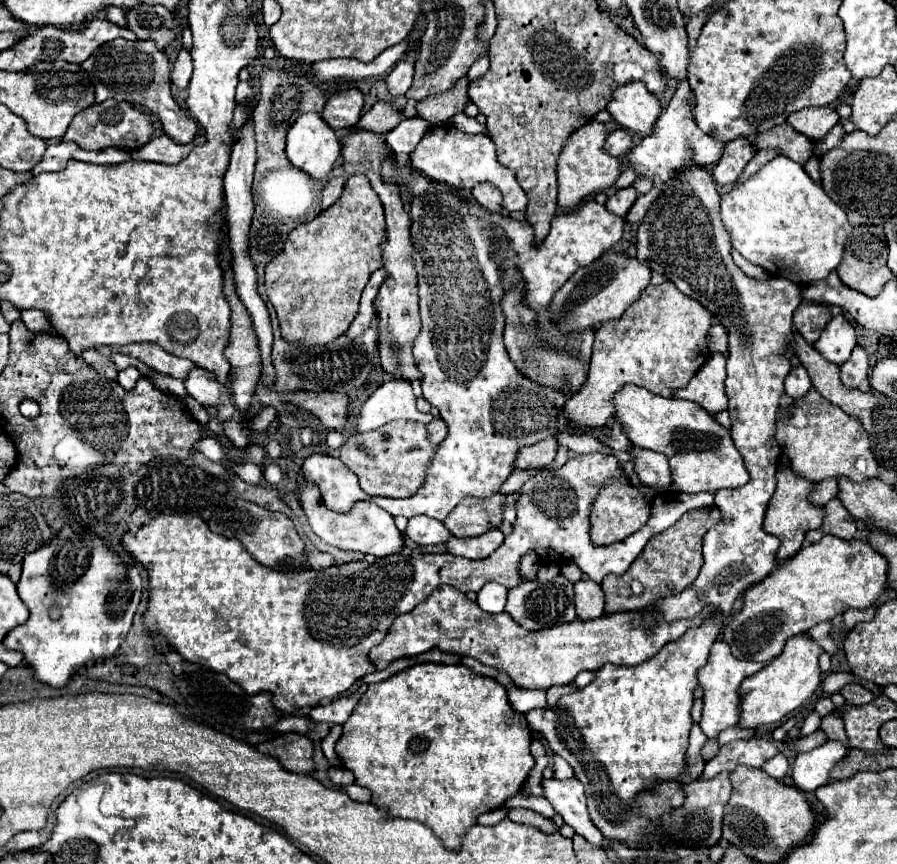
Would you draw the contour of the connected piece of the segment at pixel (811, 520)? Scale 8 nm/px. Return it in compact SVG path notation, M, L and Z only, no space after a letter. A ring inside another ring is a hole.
M790 467L780 469L776 473L776 481L778 481L778 485L776 485L776 491L774 491L770 503L768 503L766 517L764 517L764 531L780 539L780 547L776 551L776 561L782 563L800 551L806 531L818 529L822 525L822 507L816 507L808 501L808 495L810 495L814 483L804 481Z

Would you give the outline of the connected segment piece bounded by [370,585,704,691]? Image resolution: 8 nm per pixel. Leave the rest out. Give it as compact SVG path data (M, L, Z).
M440 585L434 593L418 603L410 613L394 619L382 643L370 651L374 669L382 671L392 661L402 657L416 657L430 649L444 653L468 655L480 663L500 669L510 675L520 689L544 689L554 685L570 685L580 671L596 671L604 663L636 665L654 657L668 641L674 641L686 633L686 629L700 625L704 615L696 619L682 619L674 623L660 623L652 633L646 633L640 625L642 613L614 613L590 621L562 623L542 631L522 629L506 611L492 615L470 601L462 591L452 585Z

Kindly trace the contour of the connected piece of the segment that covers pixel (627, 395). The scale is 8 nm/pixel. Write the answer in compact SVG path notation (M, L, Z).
M626 385L616 391L612 405L614 421L622 425L622 431L636 447L652 449L668 457L672 469L672 489L682 493L714 493L724 487L742 487L748 483L750 475L744 467L742 455L730 439L730 433L700 405L684 399L666 399L638 385Z

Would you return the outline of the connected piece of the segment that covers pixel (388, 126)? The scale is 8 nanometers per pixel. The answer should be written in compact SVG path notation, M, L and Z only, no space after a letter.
M378 101L362 119L360 125L356 125L356 129L368 129L372 133L388 133L394 127L398 127L402 121L406 119L406 115L402 111L398 111L392 103L386 101Z

